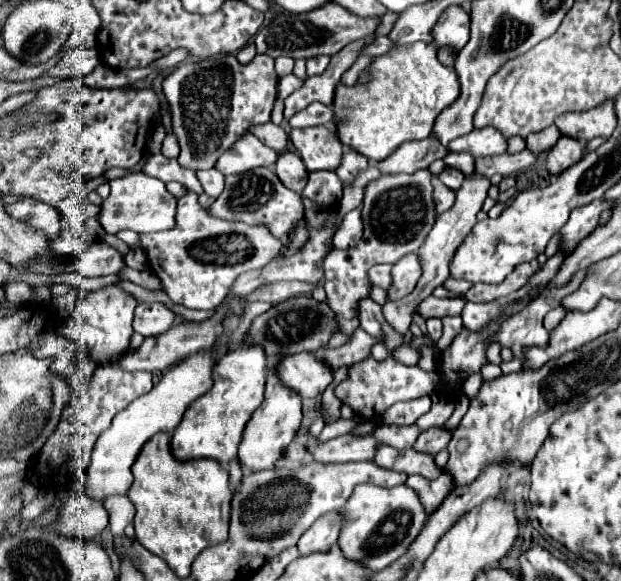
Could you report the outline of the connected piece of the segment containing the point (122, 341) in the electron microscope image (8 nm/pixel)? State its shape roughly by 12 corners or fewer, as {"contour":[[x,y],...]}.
{"contour":[[119,285],[79,290],[72,313],[93,361],[129,347],[135,297]]}

